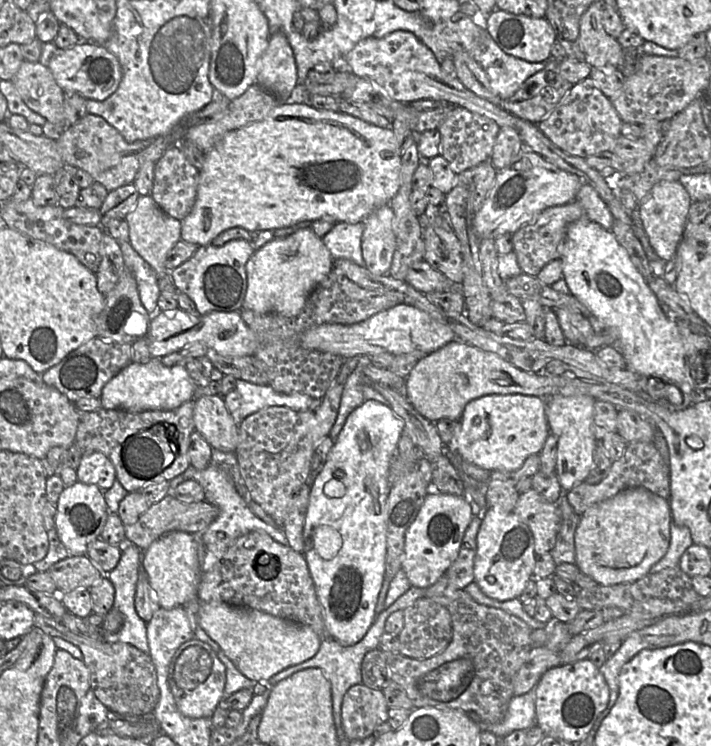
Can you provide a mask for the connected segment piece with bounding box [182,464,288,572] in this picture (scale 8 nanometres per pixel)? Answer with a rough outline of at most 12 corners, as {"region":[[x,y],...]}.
{"region":[[190,465],[204,500],[219,509],[201,535],[202,572],[210,571],[238,538],[263,530],[288,545],[281,528],[253,513],[228,472]]}

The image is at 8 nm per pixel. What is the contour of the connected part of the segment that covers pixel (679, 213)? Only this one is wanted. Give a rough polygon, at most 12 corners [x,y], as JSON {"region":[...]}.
{"region":[[660,181],[639,202],[658,257],[676,256],[692,200]]}

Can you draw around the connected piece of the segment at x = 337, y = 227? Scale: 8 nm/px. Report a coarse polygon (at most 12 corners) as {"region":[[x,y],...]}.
{"region":[[337,222],[322,237],[331,256],[365,266],[364,222]]}

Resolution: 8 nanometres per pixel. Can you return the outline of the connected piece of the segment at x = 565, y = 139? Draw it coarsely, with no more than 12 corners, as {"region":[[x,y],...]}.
{"region":[[591,78],[538,129],[565,153],[611,151],[623,121]]}

